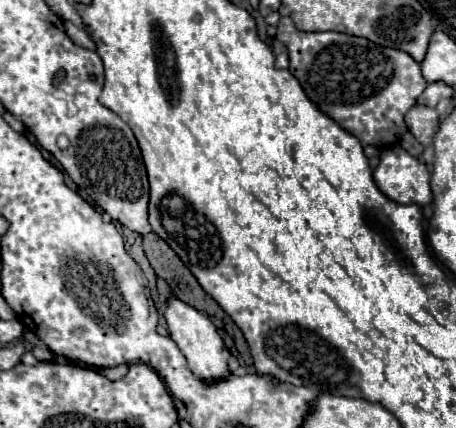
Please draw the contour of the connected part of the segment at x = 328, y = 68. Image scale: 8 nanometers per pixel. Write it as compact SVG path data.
M280 18L276 38L288 48L290 72L306 96L328 118L356 136L362 146L388 146L408 130L404 114L426 88L420 66L412 56L340 32L302 32L290 18Z

